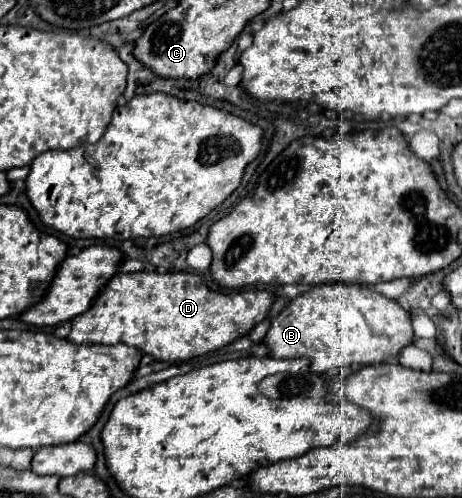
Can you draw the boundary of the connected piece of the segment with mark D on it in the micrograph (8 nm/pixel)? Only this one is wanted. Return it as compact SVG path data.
M137 271L115 275L93 299L89 311L71 319L67 341L71 343L125 343L151 355L155 361L179 363L215 351L249 333L261 323L273 295L267 291L217 293L203 285L195 273Z

